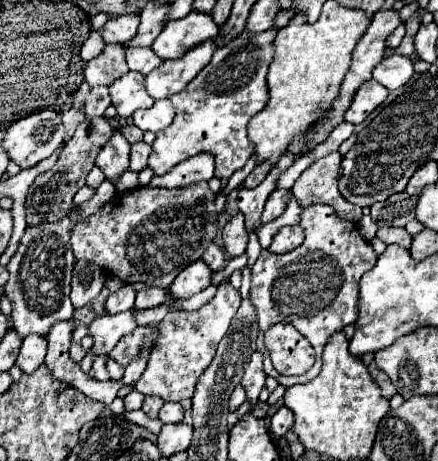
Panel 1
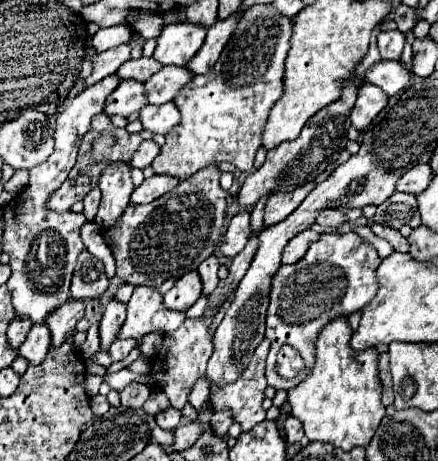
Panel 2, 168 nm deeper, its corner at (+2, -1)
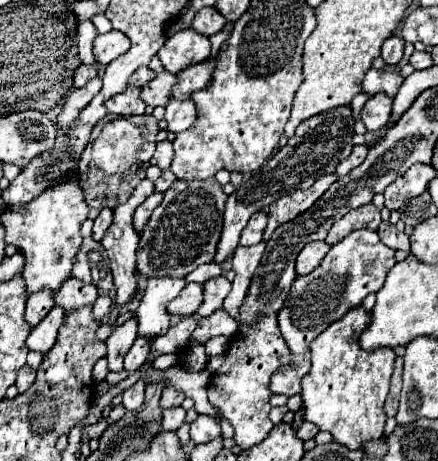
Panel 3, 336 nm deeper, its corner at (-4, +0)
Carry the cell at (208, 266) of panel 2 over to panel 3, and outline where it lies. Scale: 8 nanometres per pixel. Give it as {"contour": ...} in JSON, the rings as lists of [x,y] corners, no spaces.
{"contour":[[[219,275],[219,277],[213,277],[209,281],[205,281],[205,301],[203,305],[197,309],[197,315],[199,317],[207,317],[211,315],[215,309],[219,309],[223,305],[223,299],[229,295],[231,291],[231,283]]]}

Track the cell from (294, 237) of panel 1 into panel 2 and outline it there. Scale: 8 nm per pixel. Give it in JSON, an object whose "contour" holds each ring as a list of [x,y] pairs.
{"contour":[[[305,230],[305,232],[297,234],[293,240],[289,240],[289,244],[283,250],[283,264],[299,262],[305,256],[305,250],[309,248],[309,244],[317,242],[317,238],[319,238],[319,232]]]}

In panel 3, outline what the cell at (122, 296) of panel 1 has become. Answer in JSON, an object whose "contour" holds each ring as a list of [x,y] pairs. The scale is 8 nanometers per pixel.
{"contour":[[[131,317],[123,325],[117,325],[113,333],[109,335],[107,343],[107,361],[109,361],[109,371],[121,371],[123,369],[123,357],[129,349],[129,345],[137,337],[137,321]]]}

